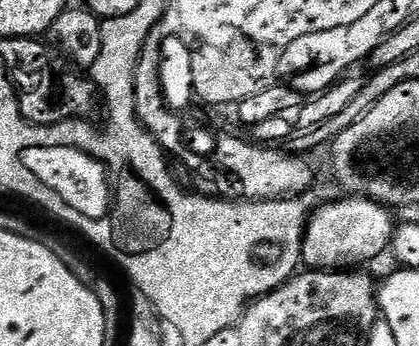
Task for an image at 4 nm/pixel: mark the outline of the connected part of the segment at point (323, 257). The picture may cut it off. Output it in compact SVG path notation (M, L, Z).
M357 196L343 197L343 202L330 202L327 206L319 205L311 213L307 224L306 234L302 237L302 266L311 270L333 270L335 272L346 272L351 268L362 268L365 262L378 258L382 253L391 249L394 239L396 222L390 219L391 211L374 202L370 198Z

